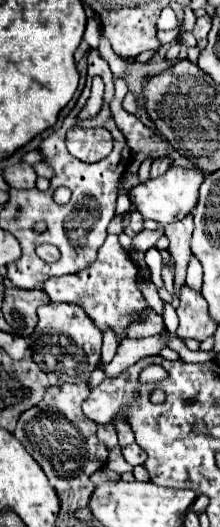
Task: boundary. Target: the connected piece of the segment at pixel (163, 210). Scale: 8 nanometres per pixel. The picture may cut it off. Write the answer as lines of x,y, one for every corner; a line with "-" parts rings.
172,165
162,177
148,179
146,183
136,185
130,193
130,201
138,207
138,211
142,213
144,219
158,221
160,225
176,223
182,217
186,217
188,213
192,213
192,209
198,201
198,189
200,189
202,181
204,181
204,173
200,169
184,169
184,167

